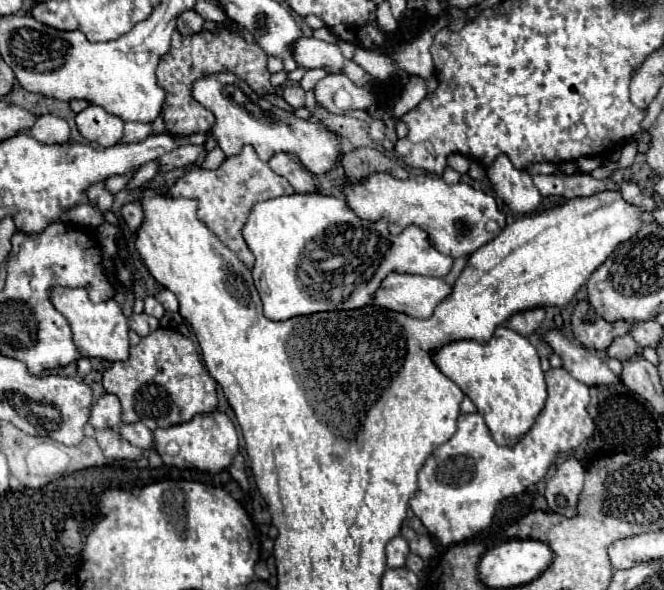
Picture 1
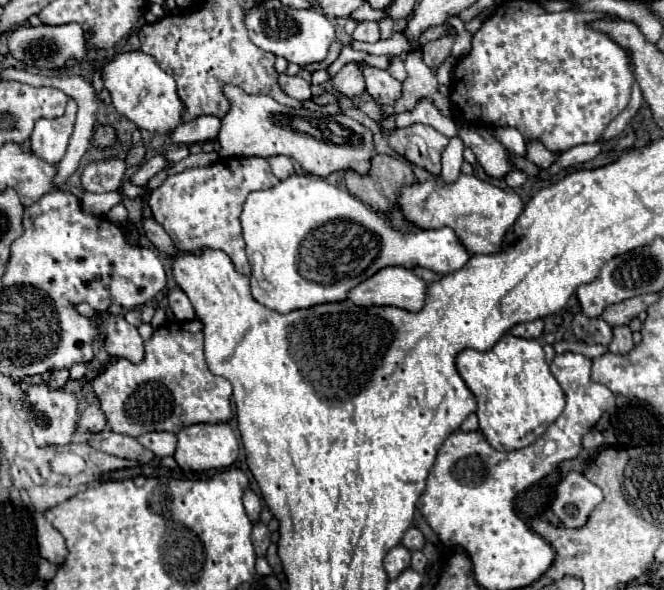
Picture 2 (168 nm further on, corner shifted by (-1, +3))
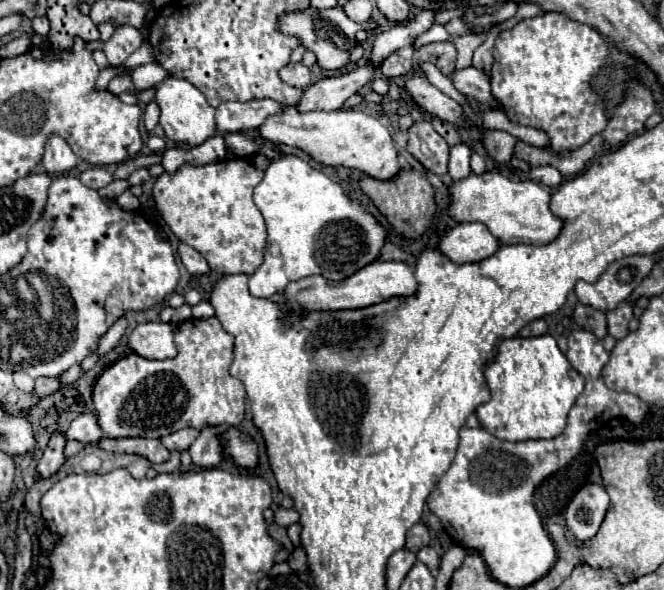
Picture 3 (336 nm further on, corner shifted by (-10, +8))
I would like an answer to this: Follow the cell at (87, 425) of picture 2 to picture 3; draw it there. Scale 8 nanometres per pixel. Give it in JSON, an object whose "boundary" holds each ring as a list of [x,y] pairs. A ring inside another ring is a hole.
{"boundary":[[[84,413],[84,415],[78,415],[68,431],[66,431],[68,439],[78,439],[78,441],[88,441],[88,443],[94,443],[102,437],[102,429],[98,425],[98,419],[96,419],[96,413]]]}

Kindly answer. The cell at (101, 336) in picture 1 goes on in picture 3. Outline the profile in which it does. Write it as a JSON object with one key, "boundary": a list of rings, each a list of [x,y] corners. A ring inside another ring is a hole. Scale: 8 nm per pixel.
{"boundary":[[[140,323],[136,335],[128,337],[128,347],[144,359],[170,359],[176,355],[174,331],[170,323]]]}

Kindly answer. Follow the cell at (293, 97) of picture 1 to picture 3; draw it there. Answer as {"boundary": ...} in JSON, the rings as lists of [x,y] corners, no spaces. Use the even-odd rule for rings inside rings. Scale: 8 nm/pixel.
{"boundary":[[[288,63],[284,69],[280,69],[280,77],[292,87],[306,89],[310,85],[310,69],[302,63]]]}

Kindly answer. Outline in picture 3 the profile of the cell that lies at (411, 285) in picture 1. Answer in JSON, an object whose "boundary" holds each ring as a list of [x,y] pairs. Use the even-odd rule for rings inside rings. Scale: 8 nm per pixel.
{"boundary":[[[374,261],[364,269],[358,269],[352,277],[344,281],[328,281],[324,277],[306,277],[304,281],[294,281],[282,293],[286,305],[298,303],[306,311],[338,311],[338,309],[360,309],[368,305],[376,305],[390,297],[408,297],[418,291],[418,281],[414,277],[414,269],[402,261]]]}

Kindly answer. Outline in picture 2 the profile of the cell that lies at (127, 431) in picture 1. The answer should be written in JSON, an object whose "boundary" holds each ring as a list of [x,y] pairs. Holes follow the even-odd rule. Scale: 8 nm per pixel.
{"boundary":[[[149,432],[145,436],[139,436],[137,440],[159,458],[173,456],[175,446],[177,446],[177,436],[171,432]]]}

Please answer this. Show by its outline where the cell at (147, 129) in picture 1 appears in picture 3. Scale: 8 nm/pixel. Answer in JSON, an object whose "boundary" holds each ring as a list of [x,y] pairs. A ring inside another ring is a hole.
{"boundary":[[[92,167],[80,175],[80,181],[84,181],[84,185],[88,185],[90,189],[98,191],[98,189],[110,185],[114,181],[114,175],[112,175],[110,167]]]}

